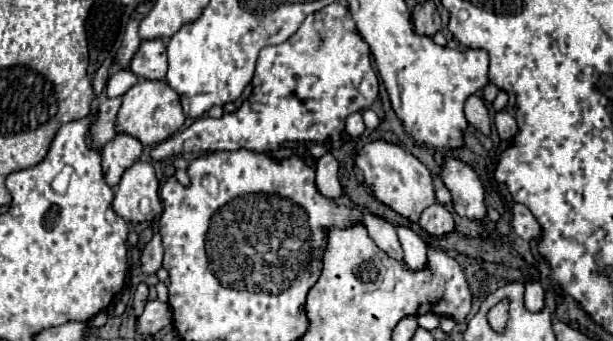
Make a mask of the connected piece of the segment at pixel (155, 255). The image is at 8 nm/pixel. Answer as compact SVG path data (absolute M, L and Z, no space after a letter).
M155 232L151 242L145 246L145 250L141 254L143 272L145 274L155 274L161 268L161 260L163 260L163 242L161 242L161 234Z

